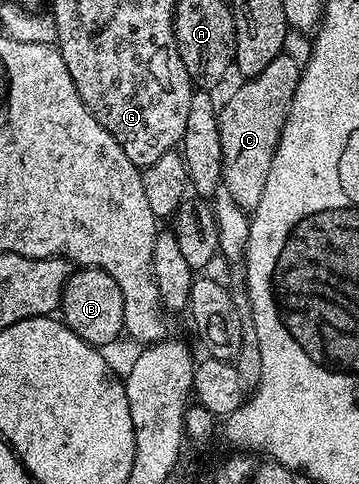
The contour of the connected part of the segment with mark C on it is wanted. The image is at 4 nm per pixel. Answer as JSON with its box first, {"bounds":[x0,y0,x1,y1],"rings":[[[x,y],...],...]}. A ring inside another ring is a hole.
{"bounds":[219,54,300,213],"rings":[[[290,54],[273,58],[261,74],[244,79],[243,85],[228,98],[222,101],[219,108],[219,133],[221,134],[221,158],[223,159],[222,187],[241,206],[243,211],[254,213],[255,207],[261,202],[261,194],[265,194],[265,178],[269,178],[269,166],[273,166],[273,158],[277,154],[277,146],[281,142],[281,130],[287,121],[289,106],[293,102],[293,94],[297,90],[300,61],[295,61]]]}

